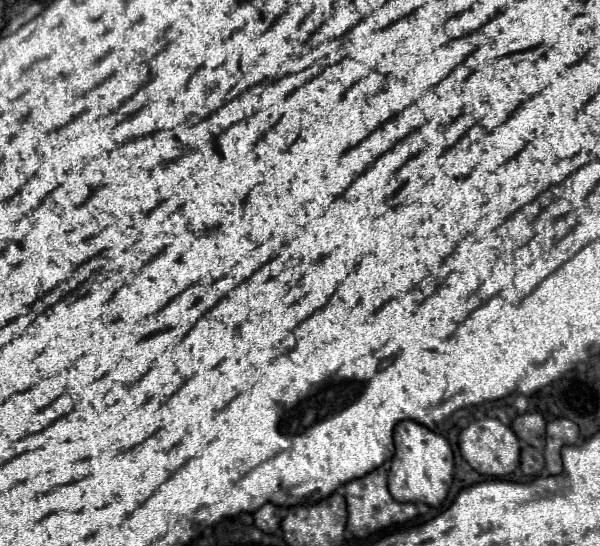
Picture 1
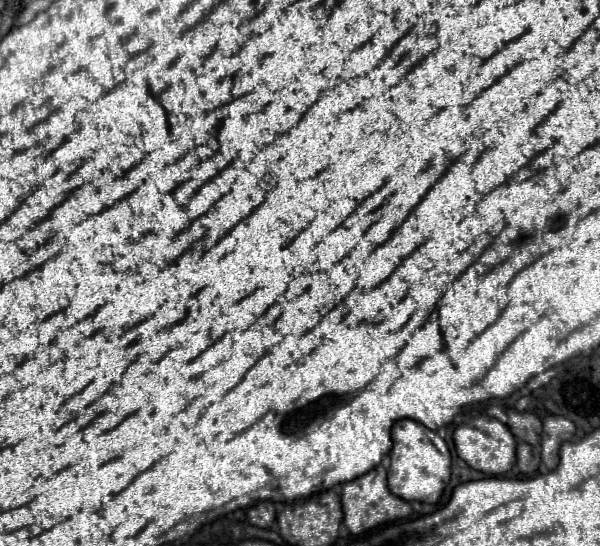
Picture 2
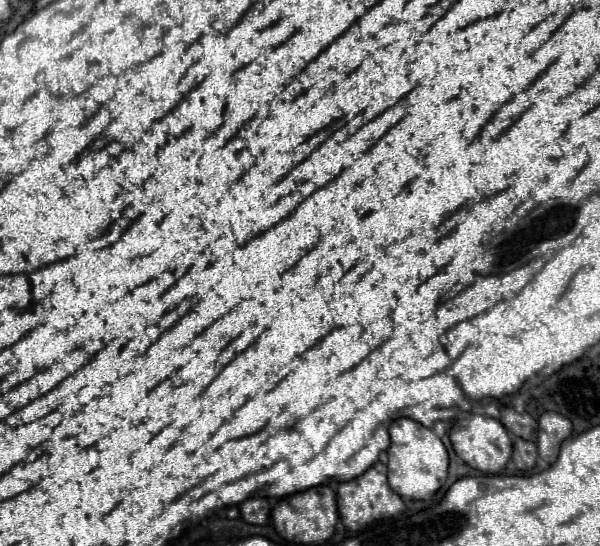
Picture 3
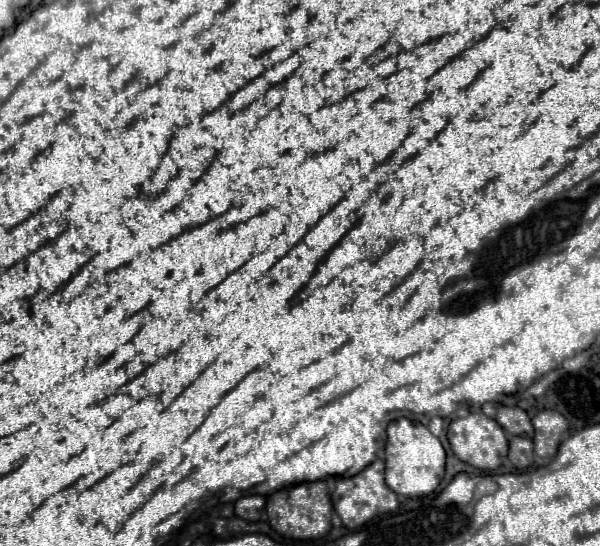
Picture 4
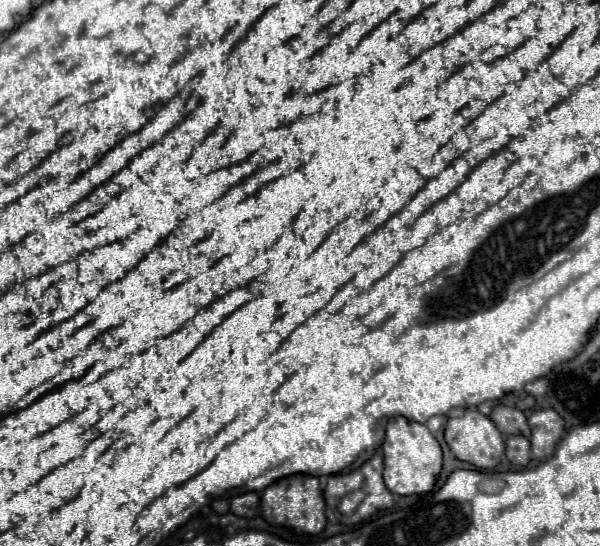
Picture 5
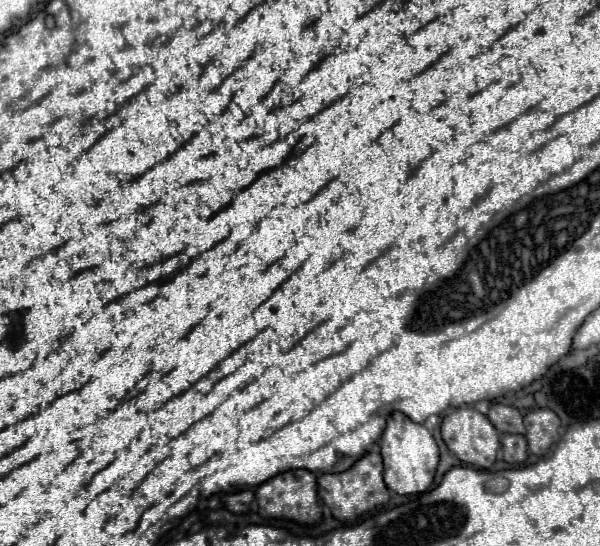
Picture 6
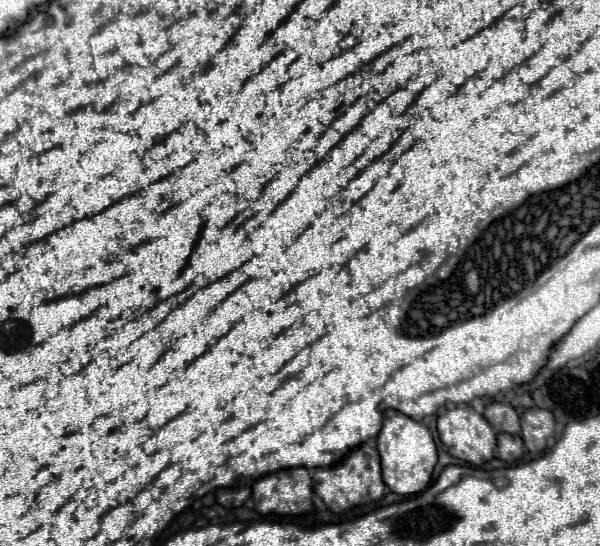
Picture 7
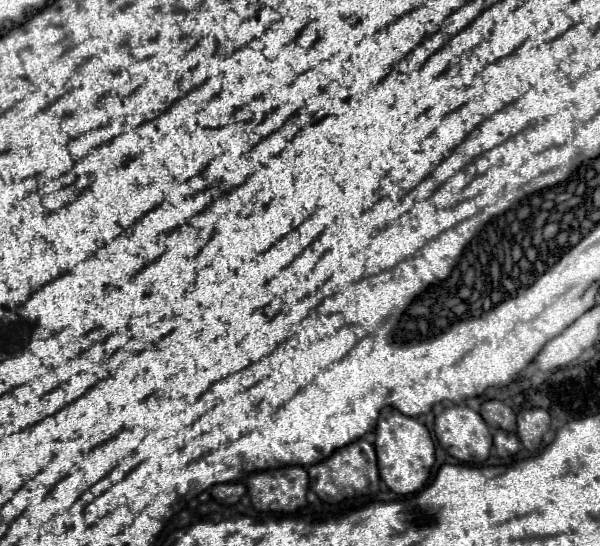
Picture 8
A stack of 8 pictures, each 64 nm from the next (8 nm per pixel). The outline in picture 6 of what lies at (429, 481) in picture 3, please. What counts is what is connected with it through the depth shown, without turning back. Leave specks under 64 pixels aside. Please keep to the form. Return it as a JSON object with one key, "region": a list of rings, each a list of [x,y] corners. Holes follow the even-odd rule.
{"region":[[[394,412],[388,418],[386,430],[382,434],[380,452],[384,458],[384,482],[396,494],[420,494],[432,486],[440,452],[426,426],[412,422],[408,416],[400,412]]]}

